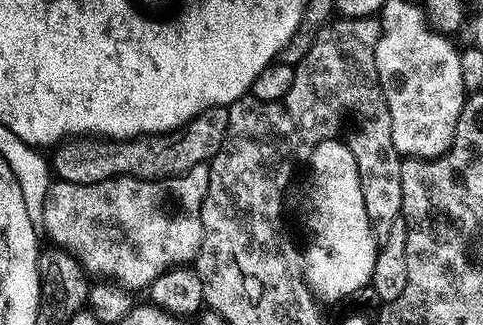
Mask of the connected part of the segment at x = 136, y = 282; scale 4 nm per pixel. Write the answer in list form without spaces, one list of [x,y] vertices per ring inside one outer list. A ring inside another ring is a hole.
[[[207,165],[195,166],[172,178],[104,178],[100,182],[56,180],[46,192],[42,208],[42,230],[52,237],[51,245],[80,261],[89,275],[114,282],[129,292],[143,291],[162,272],[191,263],[202,244],[204,229],[200,209],[208,187]]]

